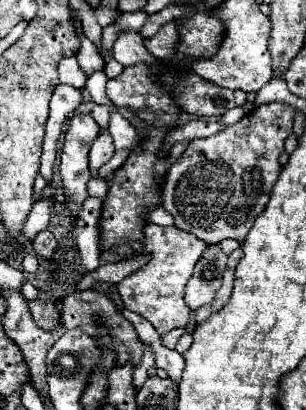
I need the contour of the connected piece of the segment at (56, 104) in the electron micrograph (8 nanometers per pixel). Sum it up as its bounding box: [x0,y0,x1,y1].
[41,84,81,182]

